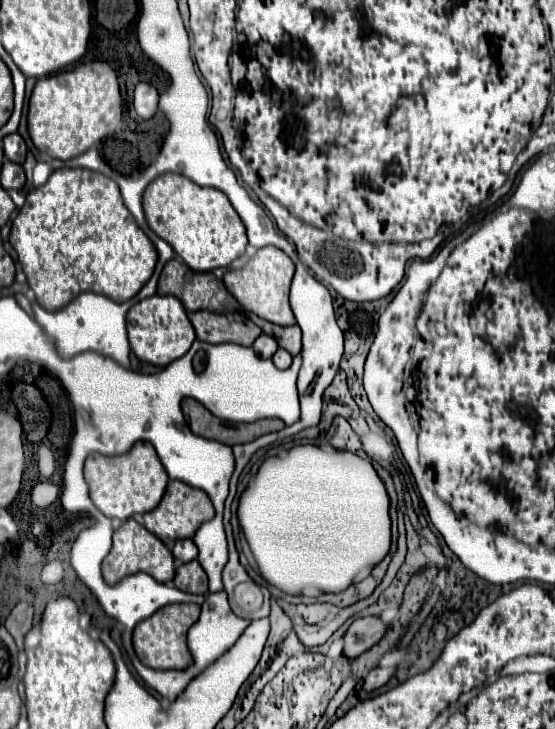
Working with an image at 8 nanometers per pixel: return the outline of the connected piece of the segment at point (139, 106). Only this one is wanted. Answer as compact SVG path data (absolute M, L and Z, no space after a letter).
M138 84L134 90L134 108L138 112L140 118L148 120L156 114L156 106L158 106L158 92L154 86L150 84Z

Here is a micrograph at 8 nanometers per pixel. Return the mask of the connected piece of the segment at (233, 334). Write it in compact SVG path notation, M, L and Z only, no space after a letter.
M208 310L188 312L188 318L196 330L198 340L220 344L220 342L234 342L242 346L252 346L252 342L262 334L258 326L246 316L246 322L242 316L236 314L216 314Z

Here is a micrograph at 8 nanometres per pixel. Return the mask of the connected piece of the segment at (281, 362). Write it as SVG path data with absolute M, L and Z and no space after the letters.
M278 348L276 350L276 354L272 356L272 362L276 364L276 368L288 368L290 364L292 364L292 356L290 356L290 352L288 350L282 350L282 348Z

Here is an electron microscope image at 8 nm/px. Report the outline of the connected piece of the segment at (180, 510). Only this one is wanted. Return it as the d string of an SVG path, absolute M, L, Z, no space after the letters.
M170 480L160 504L152 512L144 514L144 526L170 548L180 538L192 538L194 532L198 530L198 526L202 522L210 520L212 516L214 516L214 508L212 508L212 502L204 490L192 488L180 480Z

